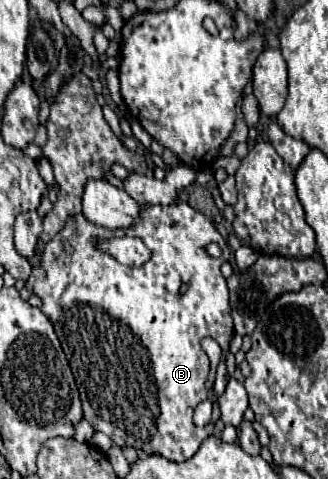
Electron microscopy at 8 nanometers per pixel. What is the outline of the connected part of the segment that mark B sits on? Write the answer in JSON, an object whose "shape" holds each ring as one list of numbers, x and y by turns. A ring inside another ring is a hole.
{"shape":[[175,201,171,205,141,205,139,215,137,223,129,229,97,227,89,223,83,213,67,217,65,227,49,243,45,243,41,261,33,267,25,287,43,301,41,311,53,323,65,357,69,359,89,425,95,431,105,433,119,447,133,447,139,453,161,455,169,461,187,461,197,453,199,445,213,435,215,421,219,419,219,405,213,403,213,419,207,427,197,429,191,423,193,409,207,399,205,379,209,373,209,359,199,345,203,337,213,337,223,349,223,357,217,367,215,395,221,395,227,385,225,357,233,337,233,317,221,265,229,259,229,245,215,225,185,201],[119,235,141,237,151,251,151,259,141,267,127,267,93,247,91,239,95,237,101,239],[209,243,217,243,221,247,223,255,219,259,207,253,205,247],[185,281,189,281,191,287,181,293,179,287]]}

